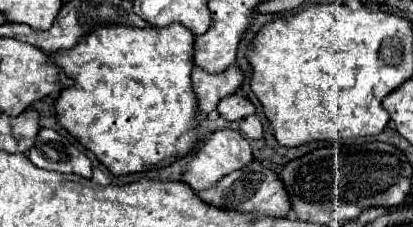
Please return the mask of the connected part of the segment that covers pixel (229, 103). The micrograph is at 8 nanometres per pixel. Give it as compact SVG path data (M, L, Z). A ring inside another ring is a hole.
M230 94L230 96L220 100L218 112L226 120L242 120L242 118L254 114L256 108L254 108L254 104L248 98L244 98L240 94Z

